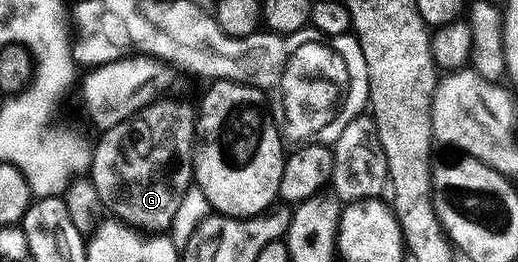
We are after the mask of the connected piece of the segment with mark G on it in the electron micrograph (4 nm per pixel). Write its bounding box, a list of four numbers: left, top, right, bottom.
[89,96,197,236]

